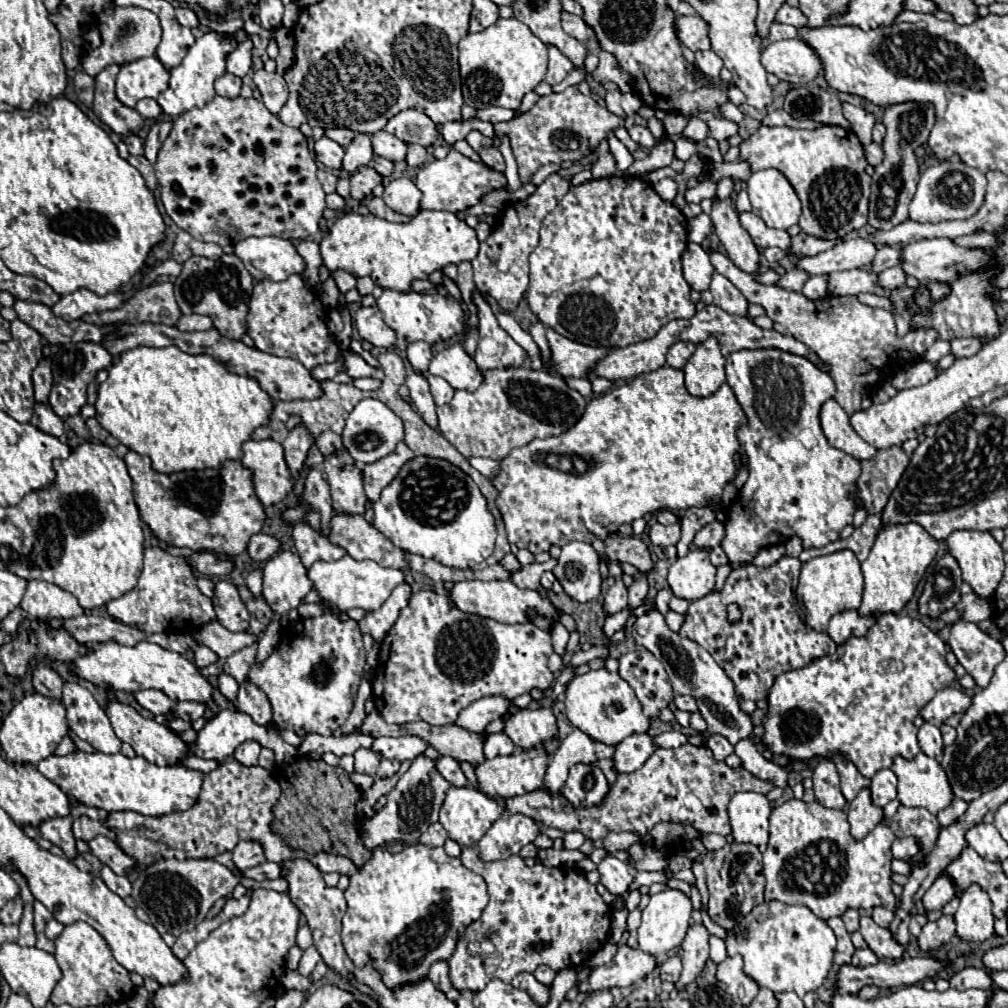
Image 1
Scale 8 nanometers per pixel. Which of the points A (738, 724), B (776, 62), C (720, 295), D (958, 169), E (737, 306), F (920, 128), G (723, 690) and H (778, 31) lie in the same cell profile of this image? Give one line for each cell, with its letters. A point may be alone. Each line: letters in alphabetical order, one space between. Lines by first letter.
A G
B
C E
D
F
H

